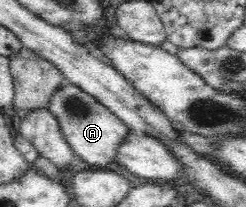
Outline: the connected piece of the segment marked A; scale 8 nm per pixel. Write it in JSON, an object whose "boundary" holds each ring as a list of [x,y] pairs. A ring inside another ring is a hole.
{"boundary":[[[64,82],[50,99],[48,109],[56,116],[59,128],[72,151],[90,167],[103,168],[114,161],[118,147],[126,141],[128,126],[102,102],[76,85]]]}

